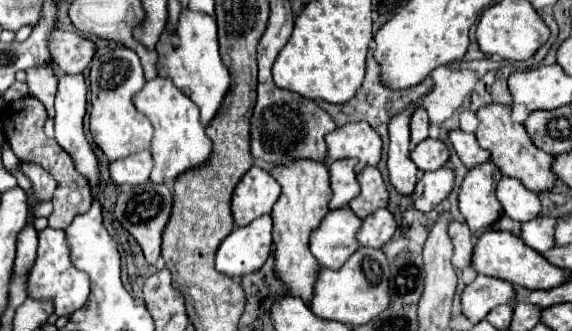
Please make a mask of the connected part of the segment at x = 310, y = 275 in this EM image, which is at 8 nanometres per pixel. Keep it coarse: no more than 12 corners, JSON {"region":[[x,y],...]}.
{"region":[[274,165],[276,273],[306,303],[318,263],[308,235],[328,213],[328,167]]}

